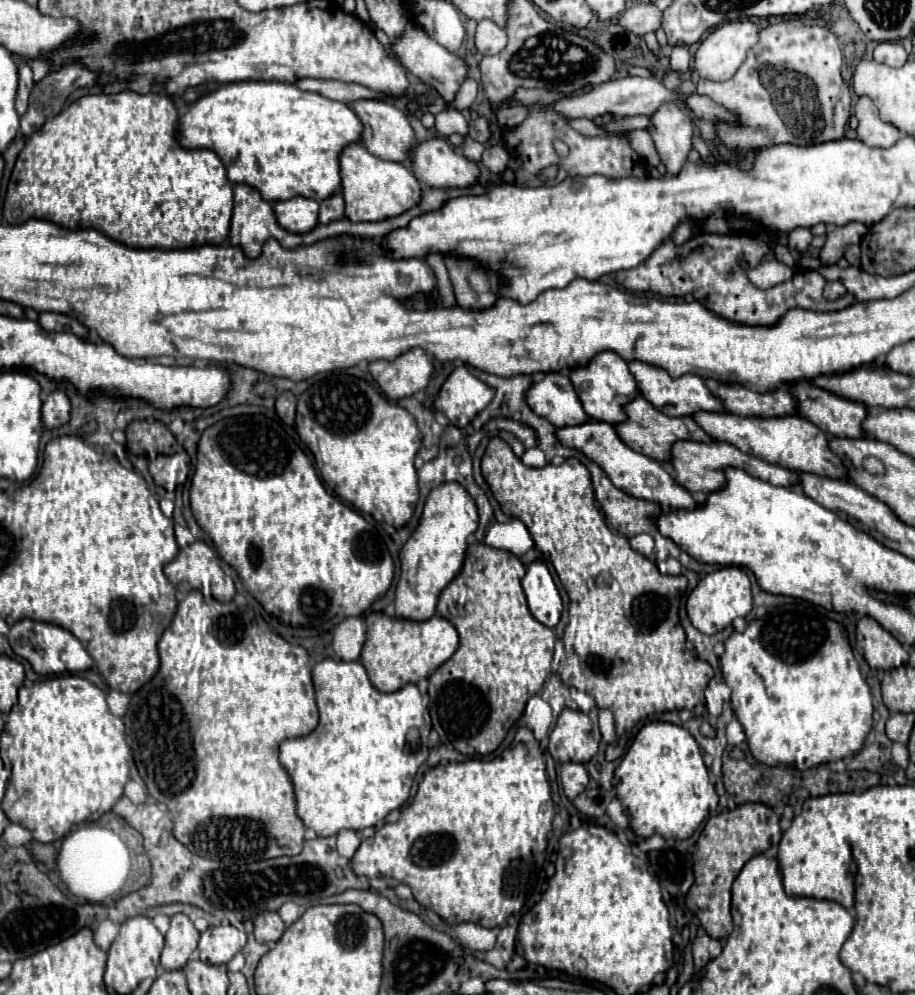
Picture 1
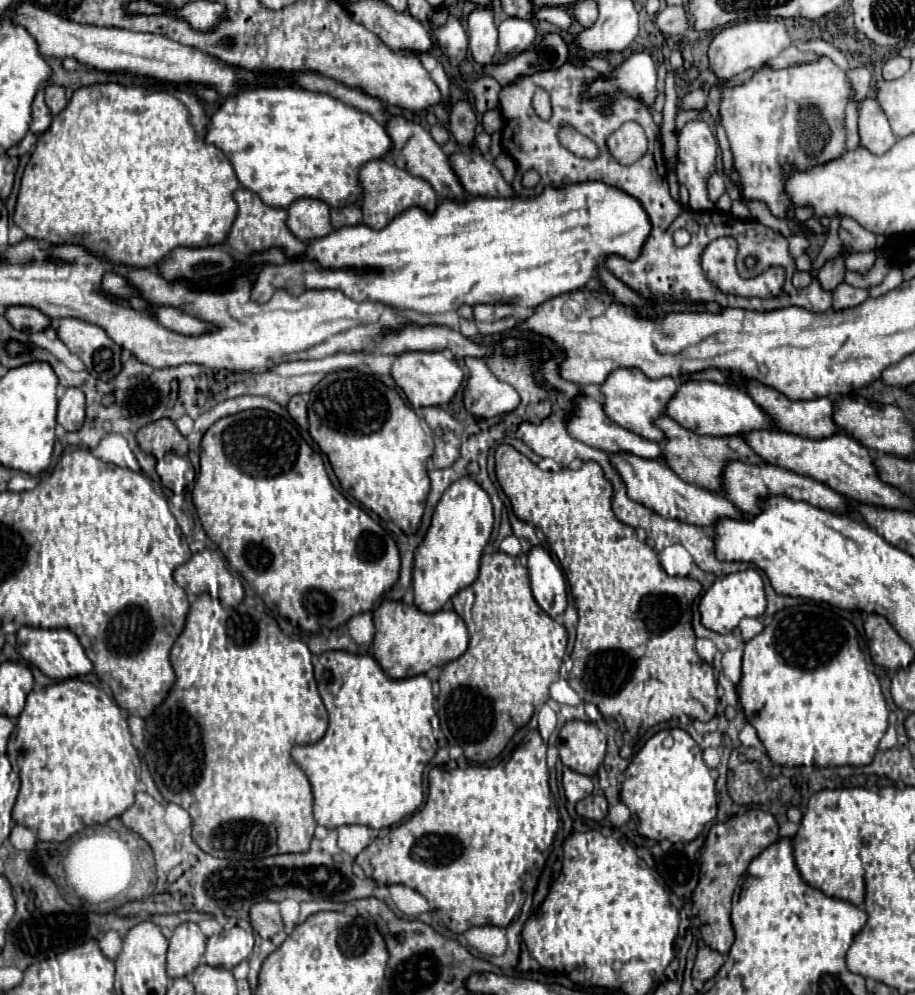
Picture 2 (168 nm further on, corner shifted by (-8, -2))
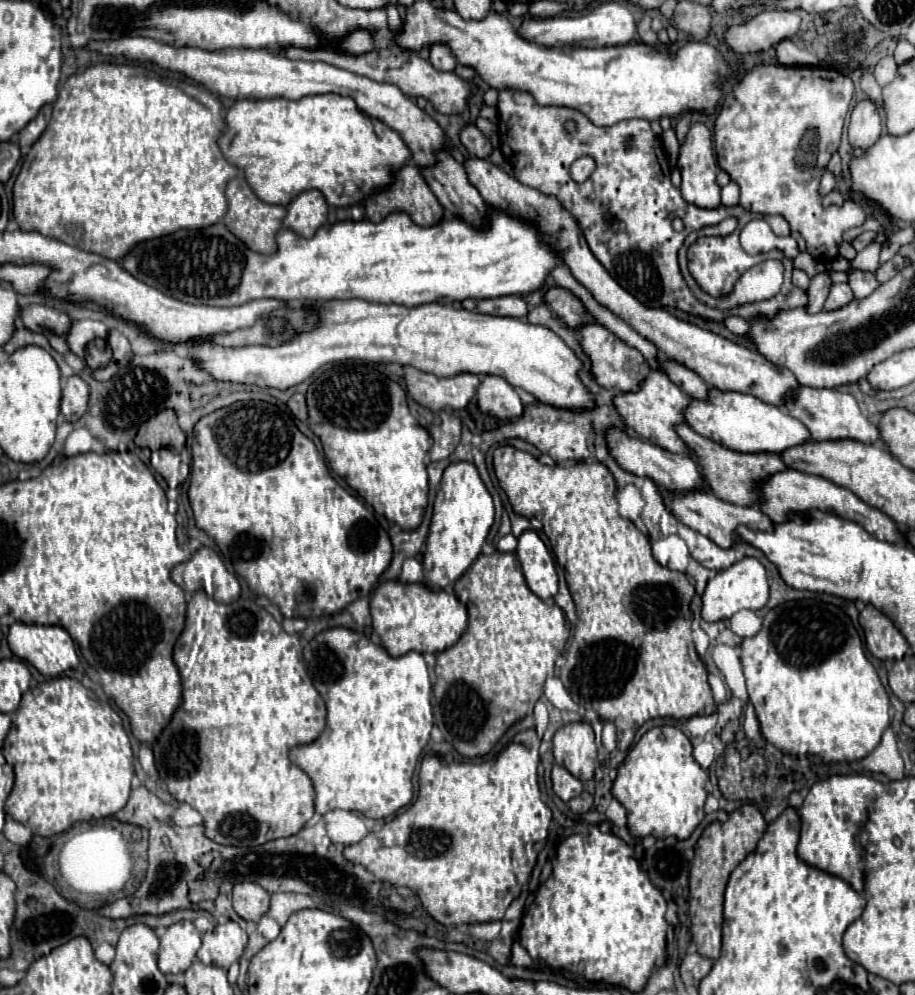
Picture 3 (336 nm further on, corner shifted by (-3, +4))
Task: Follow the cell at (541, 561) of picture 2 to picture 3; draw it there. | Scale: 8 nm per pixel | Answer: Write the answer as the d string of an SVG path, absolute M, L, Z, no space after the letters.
M524 531L520 535L516 557L532 593L550 601L558 593L558 575L550 551L534 531Z

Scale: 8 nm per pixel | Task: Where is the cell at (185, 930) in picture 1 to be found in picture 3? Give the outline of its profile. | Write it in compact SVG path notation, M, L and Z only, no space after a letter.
M178 921L170 925L160 939L158 967L162 973L184 973L200 949L200 933L192 921Z

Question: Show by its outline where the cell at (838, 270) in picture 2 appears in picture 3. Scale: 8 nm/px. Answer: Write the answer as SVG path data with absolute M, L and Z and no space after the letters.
M818 273L818 275L814 275L812 279L810 279L810 285L808 285L808 299L810 299L810 303L808 303L808 311L810 313L818 313L822 307L824 307L824 301L826 301L826 297L828 297L828 291L830 291L830 287L832 287L832 279L830 279L830 273Z

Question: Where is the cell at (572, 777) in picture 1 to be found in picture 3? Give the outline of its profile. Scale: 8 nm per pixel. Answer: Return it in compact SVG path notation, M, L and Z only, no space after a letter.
M560 765L552 767L552 787L554 787L554 793L562 801L570 801L572 797L576 797L576 795L580 795L584 791L582 781L576 779L570 771L566 771Z

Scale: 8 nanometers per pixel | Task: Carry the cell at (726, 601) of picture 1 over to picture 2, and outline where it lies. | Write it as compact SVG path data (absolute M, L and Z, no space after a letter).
M743 569L737 573L729 573L719 577L709 591L703 595L701 603L699 603L699 611L701 611L701 621L707 629L715 631L715 633L729 633L737 627L737 623L743 617L759 617L765 613L767 607L767 599L765 599L765 589L763 589L763 579L759 575L757 569Z

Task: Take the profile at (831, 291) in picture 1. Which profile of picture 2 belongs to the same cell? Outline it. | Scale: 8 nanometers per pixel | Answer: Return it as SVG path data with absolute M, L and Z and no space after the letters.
M841 283L833 291L833 309L849 309L855 305L861 305L869 297L867 289L857 289L847 283Z

